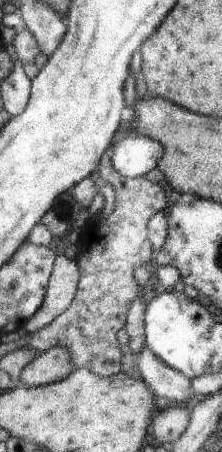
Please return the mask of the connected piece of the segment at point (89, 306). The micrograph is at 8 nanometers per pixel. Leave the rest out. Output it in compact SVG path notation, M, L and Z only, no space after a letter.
M135 73L127 77L123 92L125 109L112 144L105 150L98 168L102 179L115 191L113 212L103 225L89 218L83 227L81 247L71 251L76 258L80 278L78 288L71 305L58 315L49 325L34 332L25 348L44 352L52 347L66 347L71 354L72 364L76 368L92 371L101 377L111 377L121 371L121 350L116 333L124 327L126 313L135 300L143 299L143 287L137 284L133 271L137 266L152 261L152 243L148 236L148 221L170 204L168 190L152 183L145 176L138 178L123 177L112 164L112 151L115 142L135 130Z

